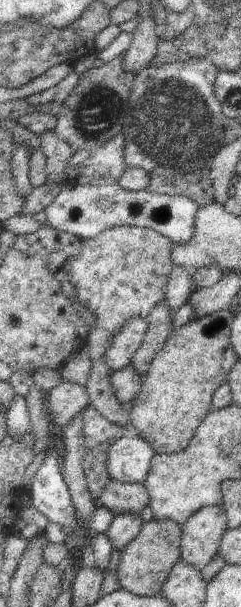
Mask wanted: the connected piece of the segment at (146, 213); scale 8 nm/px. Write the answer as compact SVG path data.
M117 184L102 186L66 185L44 212L47 221L43 226L57 231L72 233L81 240L95 237L98 233L117 226L141 226L151 228L168 237L173 244L189 244L196 232L196 213L199 204L187 196L154 194L149 190L131 191Z

